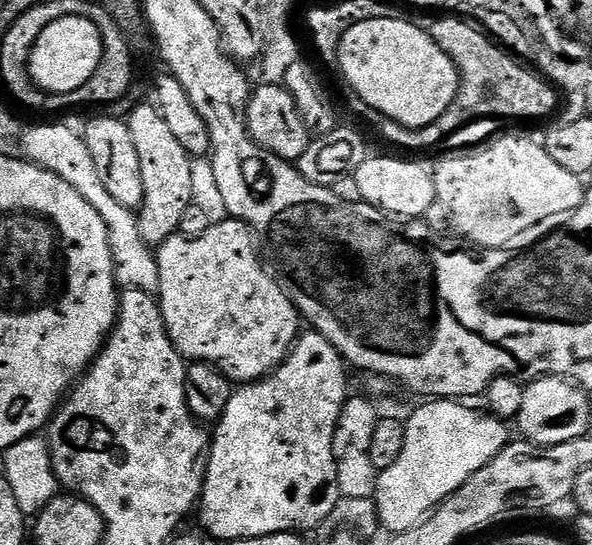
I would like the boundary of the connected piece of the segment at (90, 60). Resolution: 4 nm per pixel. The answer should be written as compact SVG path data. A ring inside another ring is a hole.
M55 17L52 23L48 23L43 29L37 30L34 46L30 49L30 80L36 86L39 85L43 94L71 93L77 89L83 89L87 84L95 80L102 63L102 39L104 33L92 23L88 17Z

